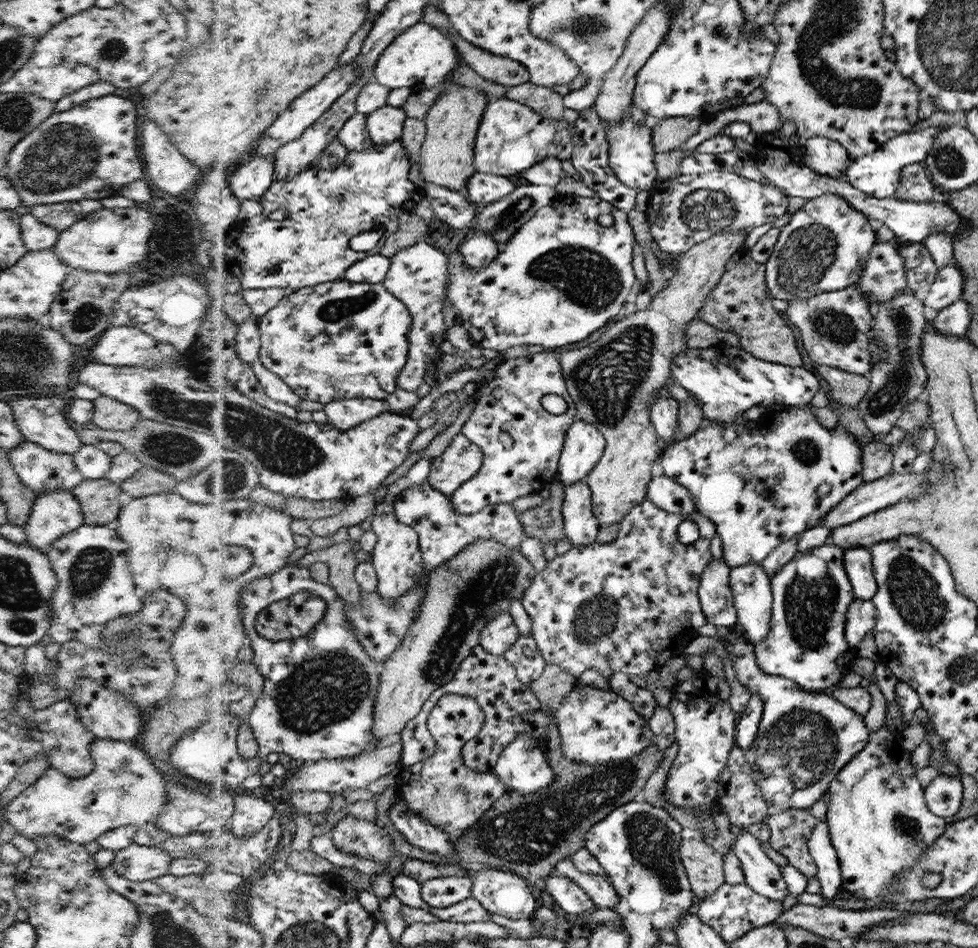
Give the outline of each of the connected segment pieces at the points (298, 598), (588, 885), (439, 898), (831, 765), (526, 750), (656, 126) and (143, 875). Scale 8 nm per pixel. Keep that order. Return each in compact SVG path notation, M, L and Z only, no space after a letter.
M302 591L265 608L258 617L257 630L275 641L302 638L312 634L328 613L325 598L312 591Z
M571 857L557 862L557 874L573 880L594 901L596 908L612 909L618 906L620 902L617 892L606 875L583 873L574 866Z
M444 876L422 886L423 900L434 908L450 908L471 896L473 879L470 876Z
M737 624L729 628L725 644L738 680L748 688L750 694L760 696L764 705L757 738L747 753L750 767L756 769L758 786L771 804L771 811L810 809L818 798L826 797L830 781L842 767L849 765L869 741L869 732L863 716L850 710L845 703L838 702L829 691L807 691L793 679L764 674L757 665L754 644Z
M519 734L498 758L494 774L509 791L534 794L554 784L557 774L549 766L548 754L538 746L533 734Z
M672 117L652 121L656 153L679 149L688 138L699 132L701 123L702 121L695 117Z
M132 843L115 851L111 867L128 880L156 880L169 872L173 858L160 846L140 846Z

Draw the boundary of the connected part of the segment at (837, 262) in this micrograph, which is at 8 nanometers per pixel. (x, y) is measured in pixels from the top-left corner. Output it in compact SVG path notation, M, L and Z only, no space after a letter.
M823 194L808 200L791 216L790 221L781 227L776 248L765 262L768 297L788 303L797 298L816 297L817 294L834 292L854 285L861 278L862 269L870 258L874 242L876 232L870 226L870 219L840 194Z

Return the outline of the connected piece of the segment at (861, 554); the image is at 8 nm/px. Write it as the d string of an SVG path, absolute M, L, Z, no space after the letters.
M866 547L846 549L845 569L856 598L871 600L877 594L877 579L873 573L873 554Z

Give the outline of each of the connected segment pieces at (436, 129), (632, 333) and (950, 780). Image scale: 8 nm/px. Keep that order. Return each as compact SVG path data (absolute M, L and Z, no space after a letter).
M452 85L437 100L426 118L428 137L423 148L421 169L429 183L464 193L469 178L476 172L474 153L477 130L481 126L489 96L474 87Z
M739 230L716 233L708 240L694 245L681 256L678 262L680 268L670 275L668 286L651 298L646 310L626 314L620 321L609 326L595 342L558 355L568 391L577 405L577 416L584 418L586 422L592 422L606 438L601 460L584 479L592 492L593 514L597 516L601 526L619 524L634 507L647 500L649 483L653 481L652 468L654 462L658 462L663 449L660 436L650 418L651 406L661 393L667 391L667 386L672 382L673 360L689 349L685 337L688 323L697 318L707 297L721 282L733 254L743 250L744 240L749 232L750 230Z
M938 775L926 787L929 809L942 818L954 816L962 804L962 791L959 776Z

